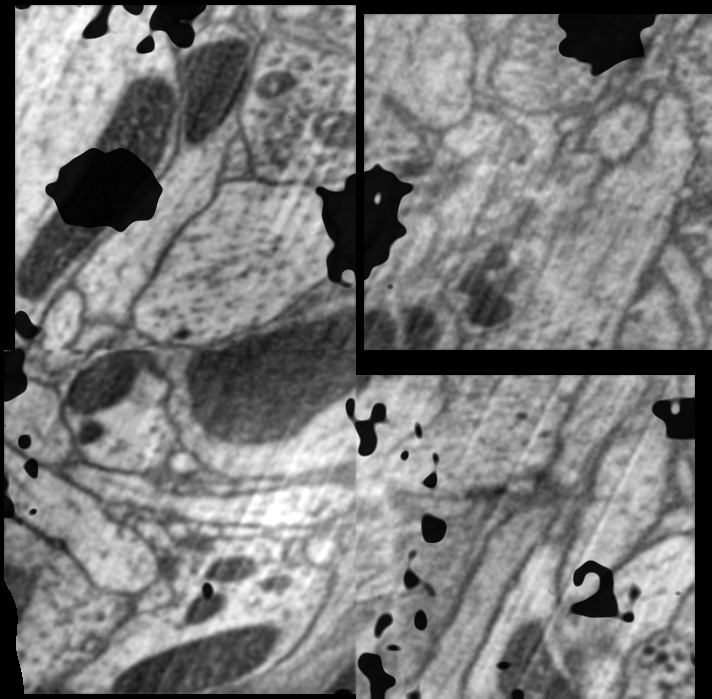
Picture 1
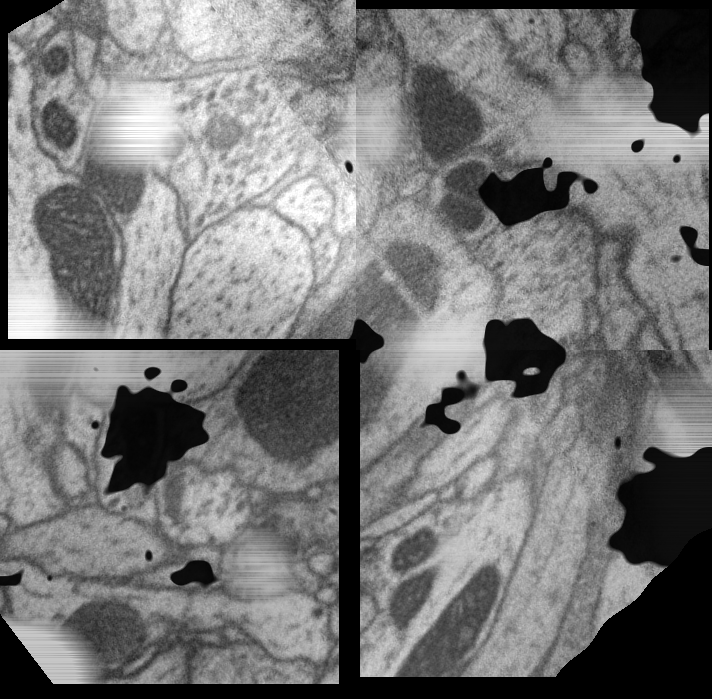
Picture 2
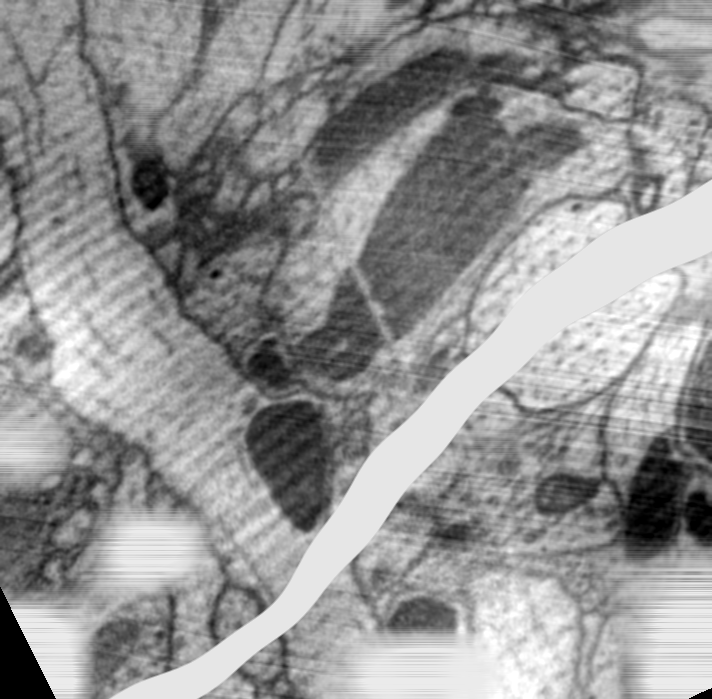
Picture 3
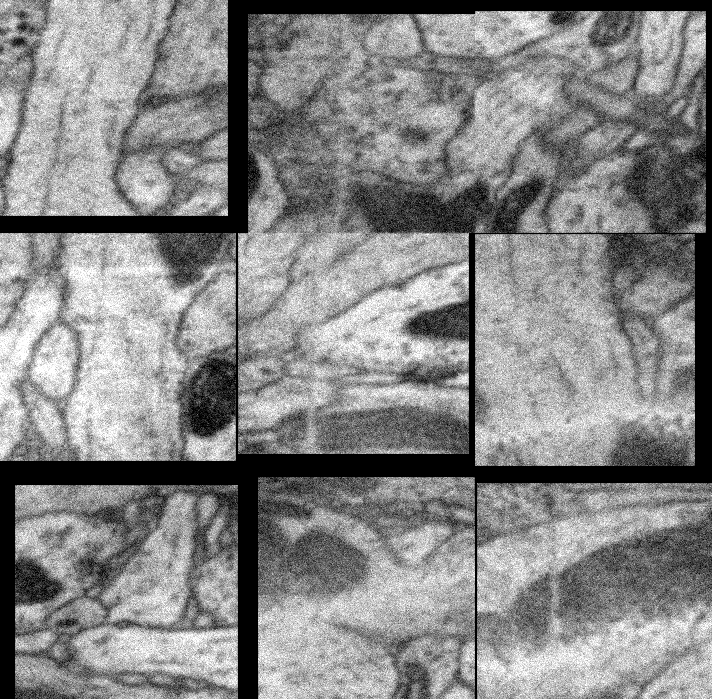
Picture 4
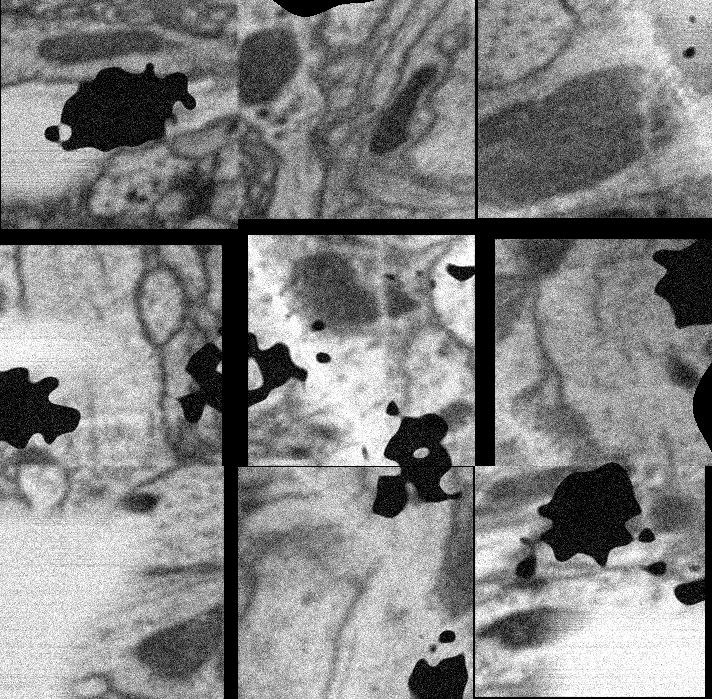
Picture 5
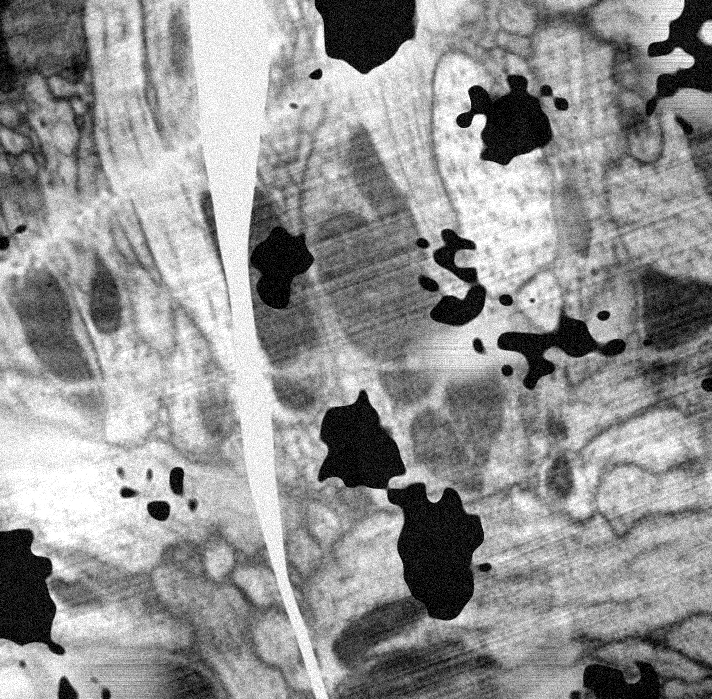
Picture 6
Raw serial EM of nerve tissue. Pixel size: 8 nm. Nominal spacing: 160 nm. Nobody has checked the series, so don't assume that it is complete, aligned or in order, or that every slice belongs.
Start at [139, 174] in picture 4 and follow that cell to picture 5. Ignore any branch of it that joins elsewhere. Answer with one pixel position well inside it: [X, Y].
[345, 472]

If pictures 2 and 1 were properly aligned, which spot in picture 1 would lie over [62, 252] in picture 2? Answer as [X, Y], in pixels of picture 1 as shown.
[120, 119]

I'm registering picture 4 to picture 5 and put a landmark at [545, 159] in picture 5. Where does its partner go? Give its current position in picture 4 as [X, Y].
[657, 581]

